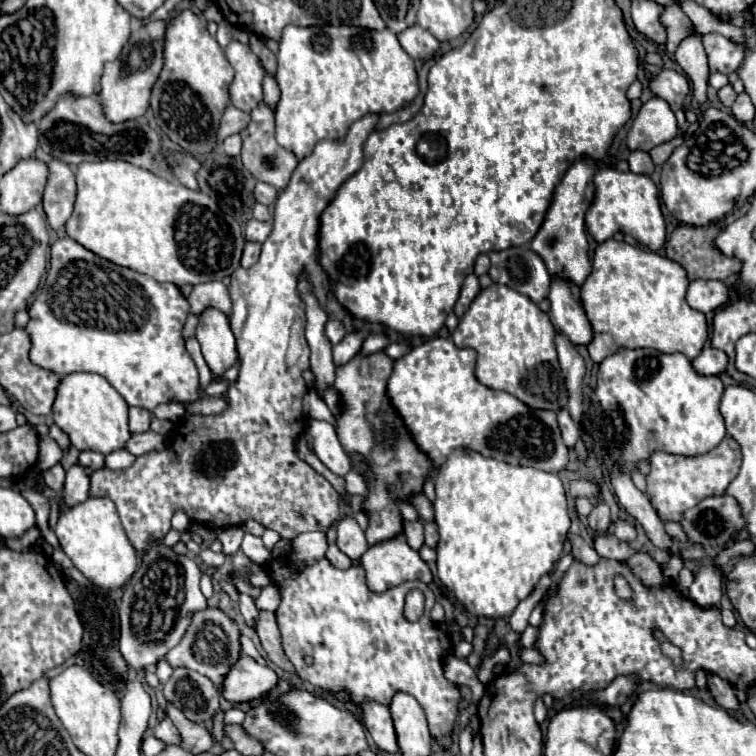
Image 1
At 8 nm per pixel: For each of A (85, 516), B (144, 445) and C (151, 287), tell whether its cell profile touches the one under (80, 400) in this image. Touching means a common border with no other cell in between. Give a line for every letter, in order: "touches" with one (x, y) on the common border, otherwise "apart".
A: apart
B: touches (128, 440)
C: touches (104, 379)

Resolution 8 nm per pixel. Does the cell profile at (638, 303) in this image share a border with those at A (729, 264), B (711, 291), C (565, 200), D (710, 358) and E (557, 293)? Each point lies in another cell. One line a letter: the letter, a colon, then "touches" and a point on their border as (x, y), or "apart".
A: touches (678, 263)
B: touches (688, 302)
C: touches (588, 274)
D: touches (700, 352)
E: touches (586, 316)

